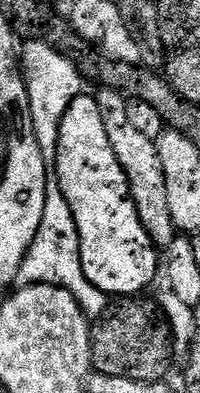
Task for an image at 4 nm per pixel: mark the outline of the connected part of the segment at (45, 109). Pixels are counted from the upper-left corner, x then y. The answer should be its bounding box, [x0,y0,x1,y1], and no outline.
[18,41,82,167]

